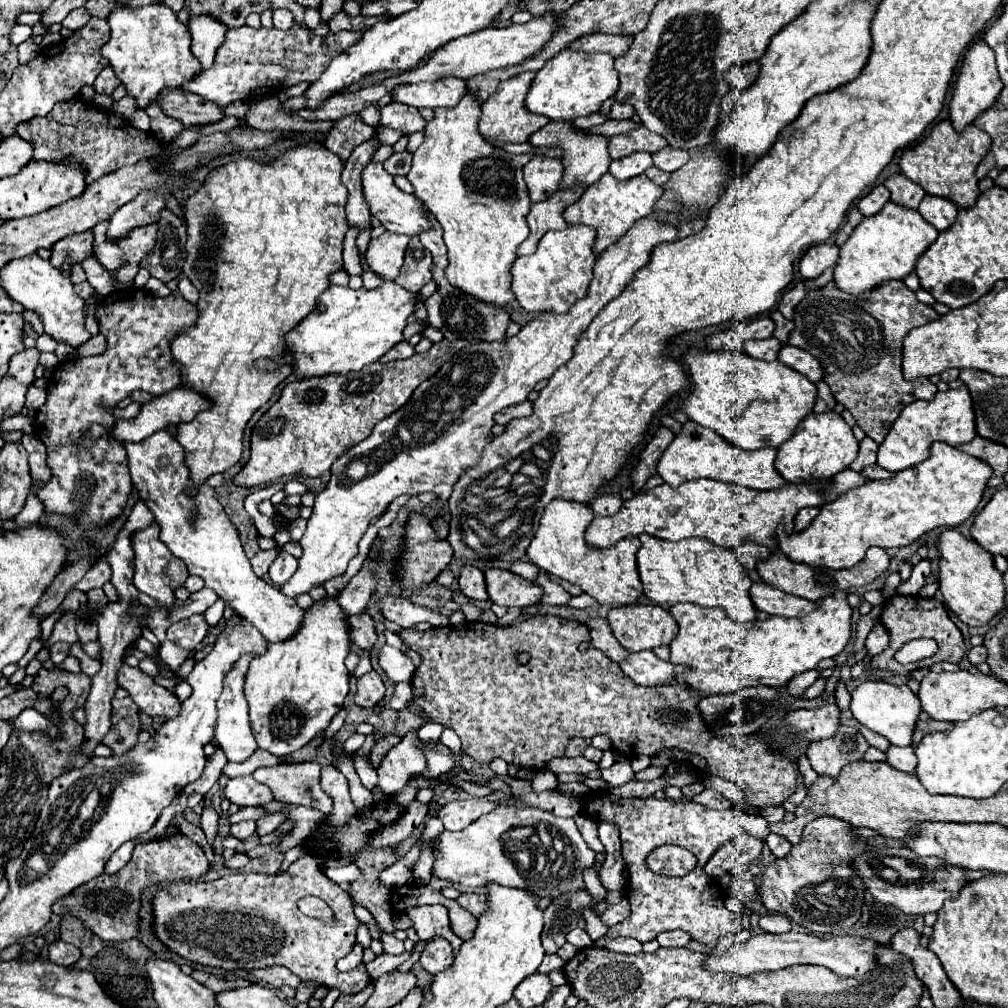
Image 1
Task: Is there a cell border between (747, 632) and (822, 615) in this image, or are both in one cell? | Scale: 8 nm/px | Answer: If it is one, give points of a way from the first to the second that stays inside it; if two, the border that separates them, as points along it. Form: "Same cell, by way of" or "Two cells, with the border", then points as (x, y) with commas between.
Same cell, by way of (772, 635), (799, 641)

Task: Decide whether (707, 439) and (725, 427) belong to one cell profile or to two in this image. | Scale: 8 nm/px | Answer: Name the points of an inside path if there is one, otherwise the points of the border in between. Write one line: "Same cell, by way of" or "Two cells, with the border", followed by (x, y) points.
Two cells, with the border (691, 420), (702, 427), (713, 429), (720, 437), (724, 437), (726, 441), (730, 441), (730, 443), (737, 445), (740, 449), (750, 451), (759, 449)

